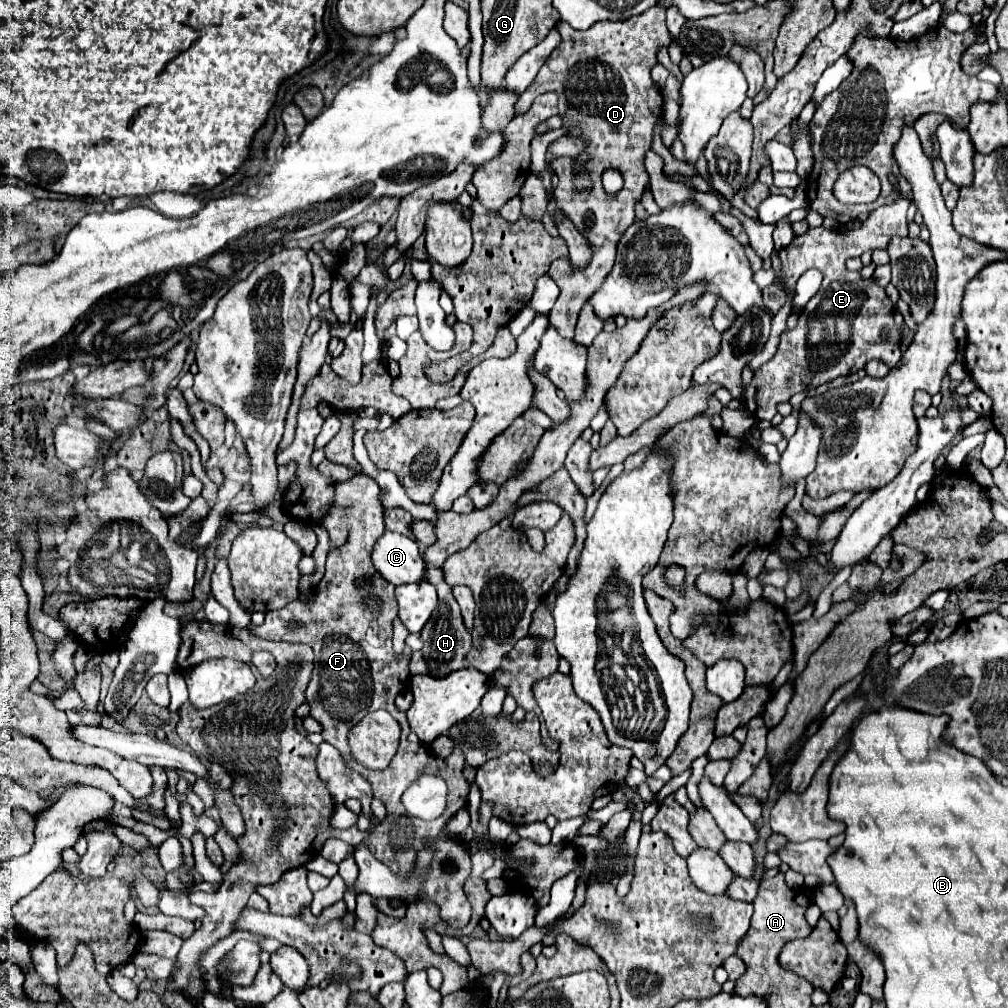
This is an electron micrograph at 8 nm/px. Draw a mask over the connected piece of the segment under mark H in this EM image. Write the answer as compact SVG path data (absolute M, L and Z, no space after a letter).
M425 563L425 569L427 569L429 583L433 583L435 589L437 589L437 593L439 593L439 603L437 603L437 609L433 611L431 619L425 623L425 627L421 631L421 637L423 637L423 643L425 643L423 645L423 655L427 659L427 665L433 669L433 675L443 677L443 675L449 675L451 671L467 667L465 655L471 649L471 635L469 635L469 631L463 625L461 611L457 607L453 591L445 583L443 569L441 567L433 567L433 563Z

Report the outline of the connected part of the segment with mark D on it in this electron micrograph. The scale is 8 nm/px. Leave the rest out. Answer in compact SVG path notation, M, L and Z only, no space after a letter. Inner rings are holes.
M651 7L649 11L645 11L645 13L641 13L641 15L633 17L633 19L599 21L593 27L589 27L587 31L575 31L573 27L569 27L563 21L557 23L555 29L561 33L563 41L549 55L549 59L545 61L545 65L537 73L535 81L525 89L525 93L521 93L521 97L517 101L517 113L523 113L523 107L527 107L527 103L533 103L533 93L557 91L559 93L559 115L563 117L565 125L569 125L569 135L587 139L589 145L587 145L585 151L589 151L593 155L593 159L589 163L589 169L591 169L595 189L591 193L573 193L573 189L571 189L573 161L571 159L559 157L551 165L553 173L559 177L559 185L553 191L553 201L549 205L549 215L555 219L555 213L557 213L555 209L559 209L593 245L593 259L585 269L573 269L569 265L569 259L559 259L549 269L549 275L553 277L553 281L561 289L561 295L559 295L557 303L553 305L553 309L549 313L549 321L559 331L559 335L565 335L565 337L573 339L575 325L577 325L577 315L579 315L583 303L589 299L589 295L593 295L593 291L597 291L597 287L601 287L601 283L605 281L605 275L609 275L609 271L613 269L617 243L621 241L623 231L633 225L633 221L635 221L635 205L641 201L643 193L649 187L649 173L645 169L645 153L653 145L653 127L655 127L655 121L657 121L659 111L663 107L661 89L651 79L651 67L657 65L657 51L671 43L671 35L669 35L669 31L665 27L665 11L661 7ZM607 169L617 169L623 175L623 187L621 187L621 191L617 191L613 195L609 195L601 185L601 175Z

